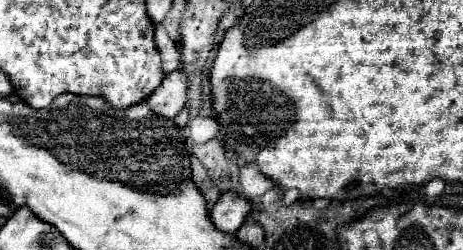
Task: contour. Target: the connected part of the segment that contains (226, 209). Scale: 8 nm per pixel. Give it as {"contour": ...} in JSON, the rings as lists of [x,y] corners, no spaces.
{"contour":[[[227,191],[211,209],[213,225],[223,233],[235,233],[251,211],[251,203],[235,191]]]}

